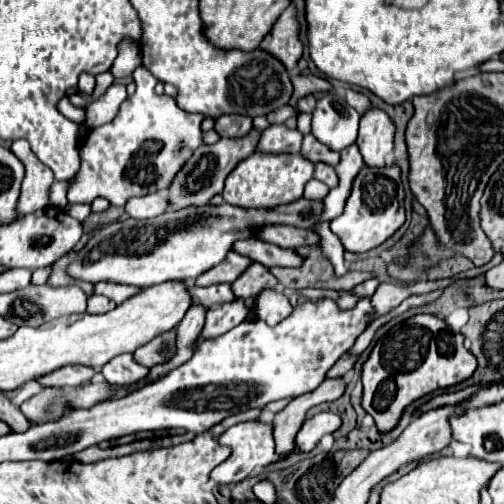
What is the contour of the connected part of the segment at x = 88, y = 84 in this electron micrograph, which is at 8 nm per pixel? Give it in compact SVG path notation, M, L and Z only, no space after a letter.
M82 73L78 79L77 89L79 93L93 93L95 85L95 76L89 73Z

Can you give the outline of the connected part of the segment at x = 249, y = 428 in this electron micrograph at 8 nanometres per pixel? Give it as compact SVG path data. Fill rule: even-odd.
M247 421L247 423L239 423L231 429L227 429L219 441L227 447L233 449L231 457L227 461L223 461L221 465L217 465L213 471L211 471L211 479L215 483L221 483L221 485L235 485L243 479L247 479L251 475L251 471L255 467L267 467L271 463L277 463L283 459L283 455L279 455L275 451L275 439L273 439L273 423L265 423L265 421Z

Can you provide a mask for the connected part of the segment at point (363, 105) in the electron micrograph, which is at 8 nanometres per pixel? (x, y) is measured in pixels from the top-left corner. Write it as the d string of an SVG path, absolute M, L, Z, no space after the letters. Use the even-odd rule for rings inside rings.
M349 89L347 95L345 95L345 99L347 99L347 103L349 103L355 111L359 111L361 115L371 109L371 103L369 103L369 99L367 99L363 93L357 93L357 91L351 91L351 89Z

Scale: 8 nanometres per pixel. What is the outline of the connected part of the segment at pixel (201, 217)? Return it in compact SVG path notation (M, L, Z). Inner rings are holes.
M299 199L275 209L241 209L229 203L219 207L187 207L181 211L165 211L153 219L123 219L101 227L67 265L67 275L85 283L111 281L135 287L153 287L165 281L193 281L213 265L221 263L233 249L237 239L253 237L253 229L267 223L283 223L309 229L323 211L321 201Z

